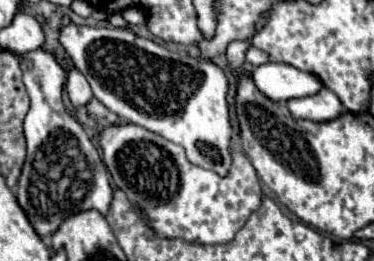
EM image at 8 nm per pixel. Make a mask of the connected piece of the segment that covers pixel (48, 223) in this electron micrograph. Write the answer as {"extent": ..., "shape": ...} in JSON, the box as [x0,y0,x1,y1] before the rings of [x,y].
{"extent":[16,49,112,237],"shape":[[[36,49],[22,55],[20,61],[24,85],[30,95],[30,111],[24,119],[28,155],[18,181],[16,197],[38,235],[46,237],[54,233],[54,229],[58,229],[70,213],[98,209],[102,215],[108,215],[112,203],[110,173],[102,163],[98,147],[64,107],[62,89],[68,75],[58,57],[46,49]]]}

